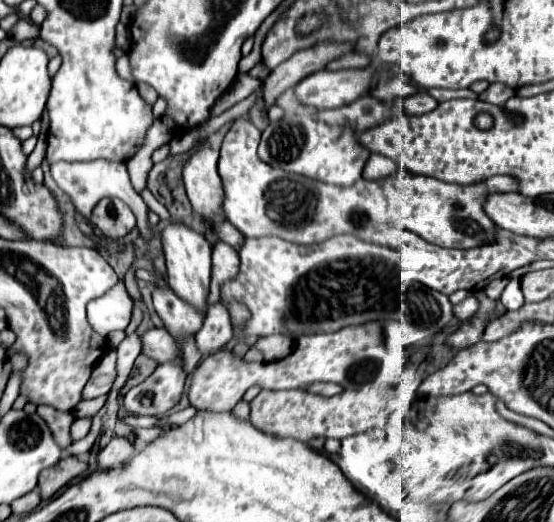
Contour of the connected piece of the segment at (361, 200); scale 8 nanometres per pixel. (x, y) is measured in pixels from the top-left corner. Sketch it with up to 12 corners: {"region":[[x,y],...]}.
{"region":[[237,118],[219,176],[245,236],[371,242],[391,222],[443,248],[495,240],[489,192],[397,170],[341,188],[259,160]]}

